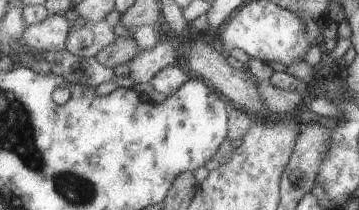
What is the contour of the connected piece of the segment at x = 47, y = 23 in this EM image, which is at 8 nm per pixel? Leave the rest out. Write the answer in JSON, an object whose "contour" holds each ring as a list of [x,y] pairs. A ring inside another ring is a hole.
{"contour":[[[50,16],[44,22],[26,28],[24,44],[30,50],[64,52],[68,48],[68,36],[72,32],[72,26],[74,22],[66,20],[66,16]]]}

